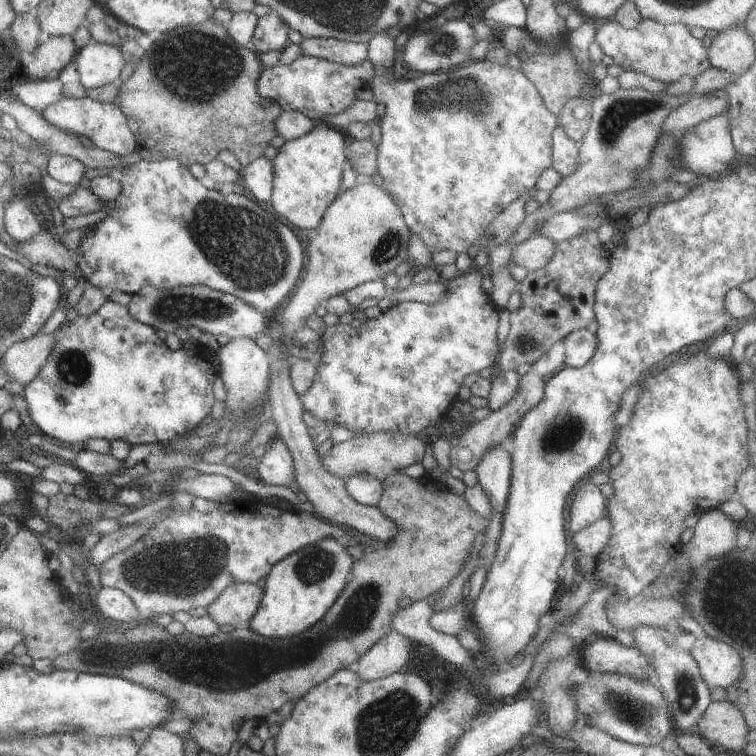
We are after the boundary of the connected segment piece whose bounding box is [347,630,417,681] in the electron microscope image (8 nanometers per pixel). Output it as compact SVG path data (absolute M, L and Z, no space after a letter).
M392 630L347 667L365 681L382 678L402 670L404 664L410 660L413 646L416 645L409 636Z

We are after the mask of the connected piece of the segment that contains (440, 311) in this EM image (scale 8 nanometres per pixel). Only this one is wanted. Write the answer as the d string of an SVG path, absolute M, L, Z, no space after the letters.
M476 267L467 273L460 272L458 276L445 282L447 292L438 302L426 304L418 301L402 301L393 304L386 312L381 312L377 318L362 321L362 324L358 328L353 328L351 325L343 323L328 326L321 335L323 351L317 366L315 381L300 396L303 410L307 410L318 420L331 420L334 424L346 427L352 430L355 436L363 435L364 433L377 433L378 431L394 431L405 435L415 435L418 432L422 432L424 428L439 426L448 418L449 410L454 401L457 400L458 389L462 386L466 375L472 372L479 372L487 366L496 365L497 354L500 349L500 346L496 342L496 329L498 326L498 316L500 316L500 308L491 299L491 296L482 290L484 274L484 271Z

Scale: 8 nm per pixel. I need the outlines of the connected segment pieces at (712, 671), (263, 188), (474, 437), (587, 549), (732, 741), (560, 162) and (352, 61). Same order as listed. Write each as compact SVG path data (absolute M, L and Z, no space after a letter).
M708 635L695 640L691 655L710 689L724 688L726 690L742 676L743 662L737 650Z
M262 156L243 167L239 182L247 194L259 203L268 205L273 189L273 168L271 160Z
M531 369L522 375L516 394L504 406L495 411L490 411L483 420L474 420L470 428L462 436L459 436L458 444L452 447L450 453L451 466L455 466L461 471L474 471L480 457L483 457L489 448L502 443L506 437L510 436L521 418L542 400L544 389L544 380Z
M606 516L594 521L582 532L571 534L576 544L578 555L596 557L600 554L603 546L606 546L607 540L611 535L611 524Z
M711 701L697 720L696 733L719 750L741 750L749 732L741 710L730 701Z
M558 124L552 135L551 167L563 177L573 173L581 146L581 141L572 140Z
M312 37L305 38L299 45L302 55L348 66L357 65L369 58L368 43Z

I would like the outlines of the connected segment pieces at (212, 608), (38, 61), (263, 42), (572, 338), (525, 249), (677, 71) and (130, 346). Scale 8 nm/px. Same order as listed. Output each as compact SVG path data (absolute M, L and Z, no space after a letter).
M234 583L207 606L208 616L219 625L245 625L256 614L262 597L261 583Z
M51 36L38 45L32 53L32 62L24 64L24 72L30 79L50 79L57 75L68 63L73 63L77 48L71 36Z
M275 13L260 17L256 30L245 47L256 54L268 51L282 51L289 43L289 26Z
M576 329L563 339L565 350L564 364L566 367L581 367L594 356L597 340L590 330Z
M542 235L532 236L514 248L510 260L511 266L518 265L529 271L541 269L554 256L557 244Z
M642 19L638 26L627 29L614 20L604 20L600 21L594 41L598 42L602 52L610 56L614 64L620 65L624 71L636 71L669 85L684 76L696 79L702 71L711 67L707 47L682 23L662 25L652 19Z
M109 298L92 315L78 315L74 320L62 323L53 332L56 342L46 364L44 364L42 370L28 384L24 385L23 397L26 399L32 422L49 437L71 445L81 444L86 440L90 440L90 438L105 438L108 441L123 440L128 442L128 444L135 445L164 442L165 440L174 439L178 434L186 437L211 412L210 408L212 408L215 401L214 394L212 393L212 384L214 377L219 375L217 352L197 344L183 346L179 350L172 350L166 346L164 341L158 338L156 331L153 326L148 326L147 324L134 320L130 316L127 306L118 304Z

